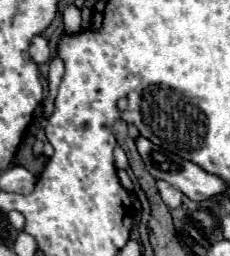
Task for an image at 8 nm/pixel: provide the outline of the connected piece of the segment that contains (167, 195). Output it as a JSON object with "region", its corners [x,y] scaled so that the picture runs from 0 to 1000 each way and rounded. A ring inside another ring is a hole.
{"region":[[[687,703],[678,719],[687,719],[687,750],[696,750],[696,766],[704,766],[704,781],[713,781],[713,797],[722,797],[730,813],[765,813],[765,805],[791,797],[791,766],[800,766],[800,758],[791,758],[774,734],[739,727],[739,719],[713,711],[713,703]]]}

